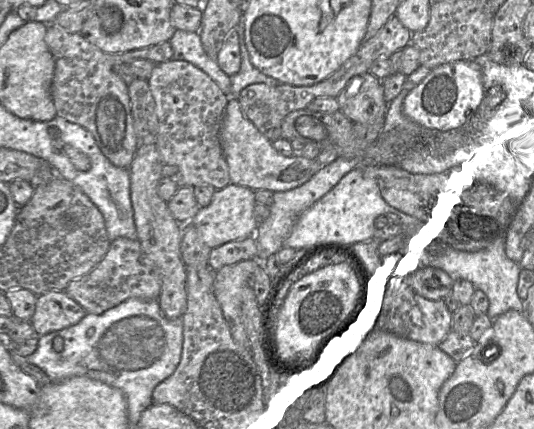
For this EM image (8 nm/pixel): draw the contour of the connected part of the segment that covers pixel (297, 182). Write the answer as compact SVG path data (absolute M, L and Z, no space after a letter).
M230 97L227 103L220 141L226 158L230 182L256 190L285 192L301 186L321 168L317 159L308 159L300 154L291 157L281 155L266 136L244 115L237 97Z

